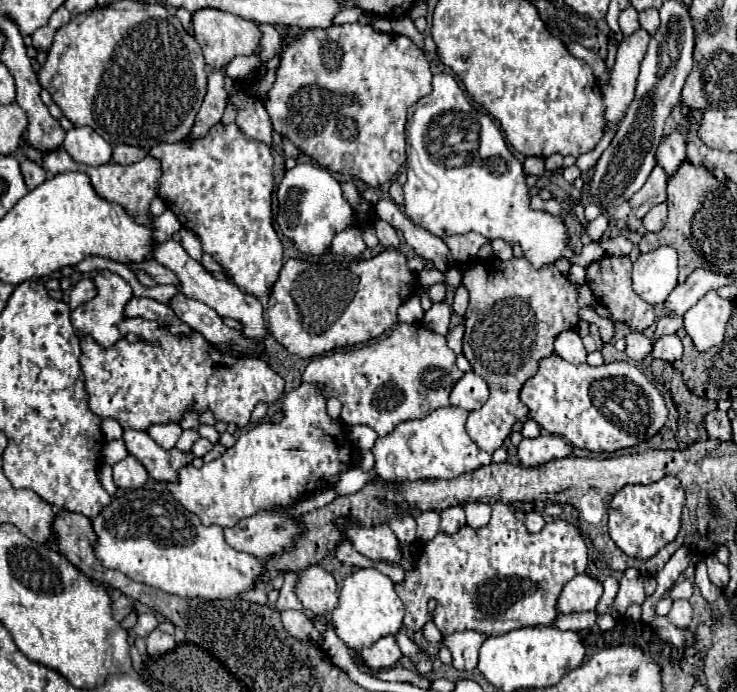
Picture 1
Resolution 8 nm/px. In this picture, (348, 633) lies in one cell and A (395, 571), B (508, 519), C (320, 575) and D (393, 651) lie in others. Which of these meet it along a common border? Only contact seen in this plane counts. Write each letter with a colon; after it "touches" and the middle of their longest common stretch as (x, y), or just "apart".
A: touches (384, 574)
B: touches (402, 603)
C: touches (337, 602)
D: touches (377, 640)

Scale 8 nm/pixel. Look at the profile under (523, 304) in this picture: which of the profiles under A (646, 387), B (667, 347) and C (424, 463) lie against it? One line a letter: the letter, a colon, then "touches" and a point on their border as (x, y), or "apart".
A: touches (527, 379)
B: apart
C: touches (471, 438)

